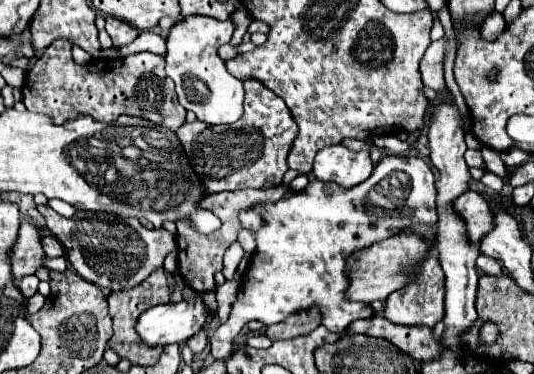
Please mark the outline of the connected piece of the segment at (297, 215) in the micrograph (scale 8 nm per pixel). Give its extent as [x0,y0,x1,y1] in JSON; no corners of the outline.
[220,155,438,339]

